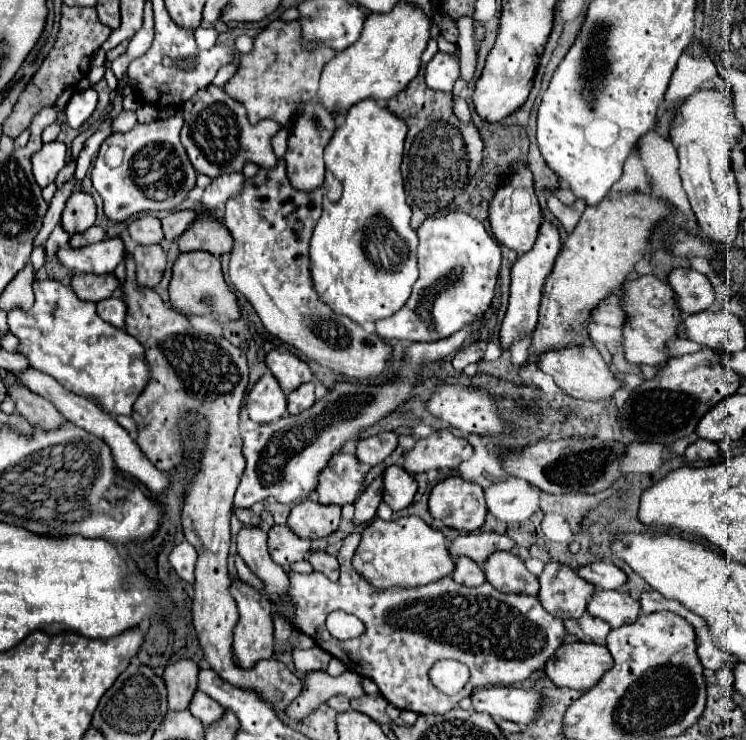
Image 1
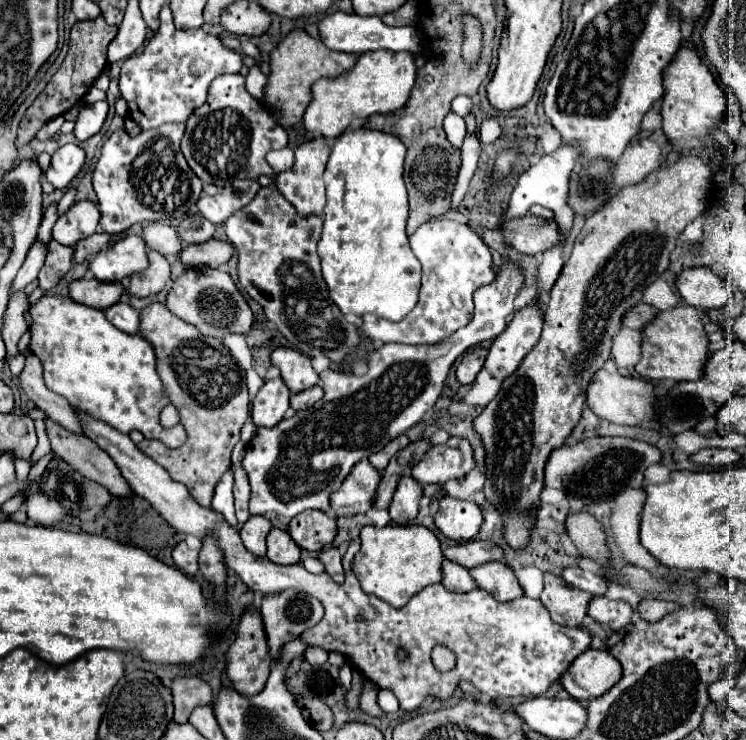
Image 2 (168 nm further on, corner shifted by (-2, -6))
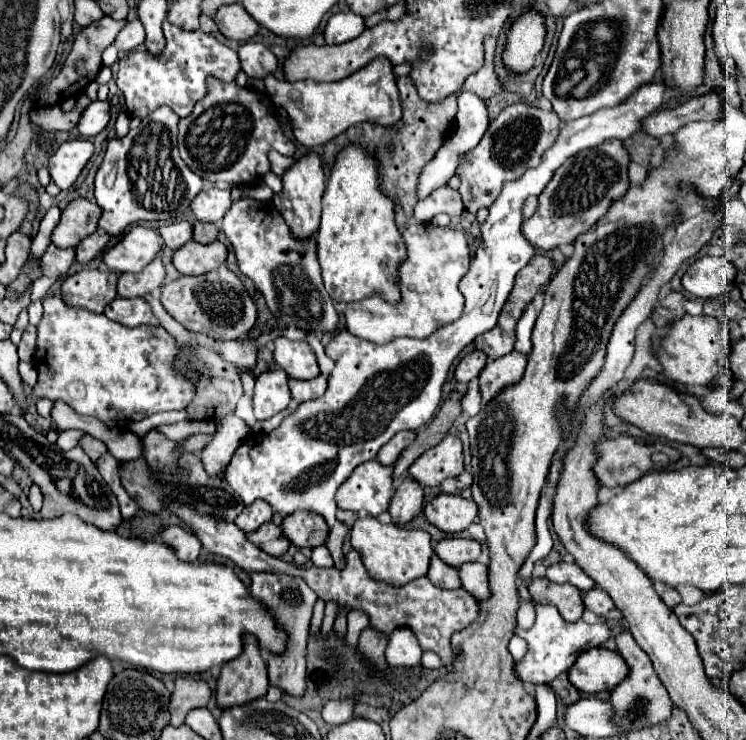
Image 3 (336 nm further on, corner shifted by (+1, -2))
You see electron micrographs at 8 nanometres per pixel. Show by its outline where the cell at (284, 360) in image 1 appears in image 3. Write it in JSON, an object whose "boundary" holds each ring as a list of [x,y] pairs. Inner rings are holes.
{"boundary":[[[280,336],[274,340],[274,360],[276,364],[290,376],[290,378],[316,378],[320,374],[316,356],[308,342],[304,340],[290,340],[286,336]]]}

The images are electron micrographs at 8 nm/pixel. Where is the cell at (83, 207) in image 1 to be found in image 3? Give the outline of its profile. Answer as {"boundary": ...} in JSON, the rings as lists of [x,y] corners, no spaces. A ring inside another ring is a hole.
{"boundary":[[[86,198],[72,200],[60,216],[58,226],[52,232],[52,244],[60,248],[74,248],[90,236],[98,228],[98,218],[102,214],[102,208],[96,202],[90,202]]]}

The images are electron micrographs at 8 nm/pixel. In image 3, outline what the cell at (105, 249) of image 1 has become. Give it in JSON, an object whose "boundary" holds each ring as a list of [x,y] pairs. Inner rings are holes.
{"boundary":[[[134,226],[116,246],[104,254],[104,264],[114,272],[140,272],[162,250],[160,232],[154,228]]]}

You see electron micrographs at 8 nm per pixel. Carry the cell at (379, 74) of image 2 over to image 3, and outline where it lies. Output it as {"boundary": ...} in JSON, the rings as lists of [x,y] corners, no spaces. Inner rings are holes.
{"boundary":[[[382,56],[340,82],[302,80],[302,82],[286,84],[286,82],[278,82],[274,76],[268,76],[264,84],[274,104],[286,108],[294,138],[308,150],[324,146],[338,134],[346,132],[350,126],[362,122],[390,126],[402,118],[396,76],[392,72],[392,64]]]}

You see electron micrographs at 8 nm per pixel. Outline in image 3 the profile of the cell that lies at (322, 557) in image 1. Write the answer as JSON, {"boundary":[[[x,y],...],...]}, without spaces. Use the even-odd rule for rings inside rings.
{"boundary":[[[336,522],[328,534],[328,550],[332,552],[332,558],[336,562],[336,568],[344,568],[346,560],[344,560],[344,554],[342,554],[342,544],[344,544],[344,538],[348,534],[348,526],[344,522]]]}

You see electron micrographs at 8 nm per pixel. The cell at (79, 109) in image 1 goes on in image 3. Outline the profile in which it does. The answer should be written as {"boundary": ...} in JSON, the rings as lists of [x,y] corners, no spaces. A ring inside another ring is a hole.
{"boundary":[[[96,100],[82,112],[82,118],[78,122],[78,132],[88,138],[96,136],[106,128],[108,120],[110,120],[110,102]]]}

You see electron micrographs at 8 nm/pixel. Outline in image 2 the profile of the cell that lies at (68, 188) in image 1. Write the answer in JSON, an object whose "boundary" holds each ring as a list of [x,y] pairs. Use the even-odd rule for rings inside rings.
{"boundary":[[[37,240],[37,242],[31,246],[31,250],[29,250],[29,254],[27,254],[21,270],[19,270],[17,276],[15,276],[13,292],[23,290],[29,282],[33,282],[33,280],[37,278],[39,270],[41,270],[43,264],[45,264],[45,256],[47,256],[47,244],[43,244],[41,240]]]}

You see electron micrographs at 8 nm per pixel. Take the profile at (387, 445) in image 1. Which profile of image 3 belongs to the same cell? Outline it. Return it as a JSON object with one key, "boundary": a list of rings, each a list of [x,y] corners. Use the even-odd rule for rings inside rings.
{"boundary":[[[398,432],[384,448],[380,448],[376,460],[378,460],[380,464],[384,464],[384,466],[392,466],[392,464],[398,460],[400,452],[402,452],[404,448],[408,448],[408,444],[412,444],[414,438],[416,438],[416,432]]]}

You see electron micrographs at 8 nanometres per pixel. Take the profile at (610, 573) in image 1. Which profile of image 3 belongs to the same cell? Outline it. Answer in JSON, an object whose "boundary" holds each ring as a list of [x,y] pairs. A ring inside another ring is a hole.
{"boundary":[[[558,562],[546,568],[544,574],[548,580],[556,582],[556,584],[572,584],[580,590],[590,590],[594,588],[594,582],[590,580],[588,574],[582,572],[582,568],[578,564],[566,564],[566,562]]]}

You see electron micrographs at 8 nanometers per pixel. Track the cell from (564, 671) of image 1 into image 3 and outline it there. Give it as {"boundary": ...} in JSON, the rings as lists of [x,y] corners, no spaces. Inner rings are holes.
{"boundary":[[[592,648],[578,656],[576,664],[568,670],[570,682],[584,694],[614,690],[630,668],[626,660],[608,648]]]}

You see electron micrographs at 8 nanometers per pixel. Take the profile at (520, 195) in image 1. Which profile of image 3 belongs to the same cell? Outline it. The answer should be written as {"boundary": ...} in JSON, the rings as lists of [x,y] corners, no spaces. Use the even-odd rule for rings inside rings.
{"boundary":[[[608,140],[596,148],[578,152],[574,158],[570,156],[560,168],[556,168],[556,174],[552,176],[552,180],[568,180],[568,212],[564,208],[566,194],[546,188],[544,194],[538,196],[538,212],[532,218],[524,220],[522,234],[540,250],[552,250],[560,244],[574,242],[576,236],[588,232],[588,228],[592,228],[608,212],[614,200],[626,194],[630,186],[628,162],[630,156],[622,140]]]}

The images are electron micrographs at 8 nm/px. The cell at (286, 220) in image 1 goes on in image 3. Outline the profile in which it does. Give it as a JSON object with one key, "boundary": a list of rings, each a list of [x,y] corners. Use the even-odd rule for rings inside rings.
{"boundary":[[[250,198],[234,202],[222,220],[222,232],[236,248],[236,260],[242,274],[254,280],[276,318],[286,326],[294,324],[304,332],[308,332],[308,328],[316,328],[318,334],[336,330],[338,312],[322,284],[316,242],[296,240],[272,202]]]}

